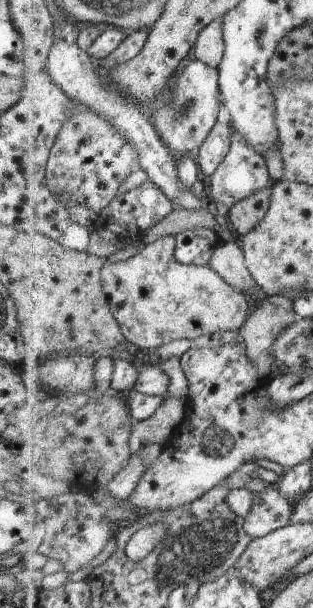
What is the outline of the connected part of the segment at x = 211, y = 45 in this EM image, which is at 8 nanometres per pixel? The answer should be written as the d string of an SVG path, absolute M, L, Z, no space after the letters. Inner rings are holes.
M224 16L212 20L198 35L194 46L196 59L207 62L210 66L218 67L224 60L225 36L223 35Z

